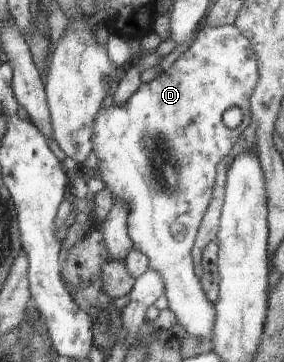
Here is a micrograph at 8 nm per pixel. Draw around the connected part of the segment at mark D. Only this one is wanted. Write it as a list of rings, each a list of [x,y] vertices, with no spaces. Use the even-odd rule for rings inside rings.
[[[201,26],[191,47],[171,67],[149,83],[141,83],[128,101],[117,106],[114,103],[102,108],[93,121],[93,152],[98,162],[96,170],[105,183],[113,201],[127,205],[127,233],[133,249],[141,251],[165,283],[168,308],[177,317],[193,339],[201,339],[207,346],[213,339],[215,306],[203,292],[201,280],[193,272],[193,245],[196,235],[212,198],[217,165],[223,157],[232,153],[237,137],[250,124],[249,101],[259,81],[257,57],[249,39],[235,27]],[[237,106],[243,111],[239,126],[229,129],[223,124],[222,115],[229,107]]]

